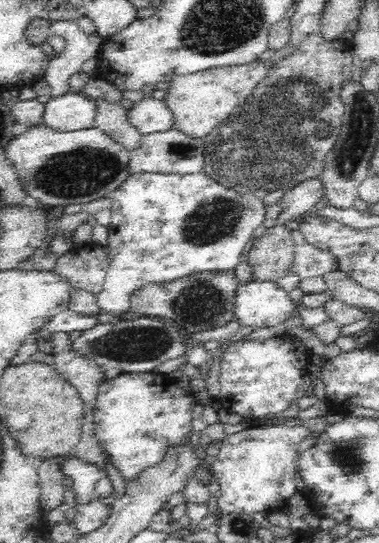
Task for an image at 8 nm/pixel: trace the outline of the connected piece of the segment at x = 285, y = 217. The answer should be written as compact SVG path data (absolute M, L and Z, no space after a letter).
M321 178L305 180L294 186L281 200L281 214L277 217L277 225L291 225L293 218L299 218L314 210L315 204L324 196L325 190Z

